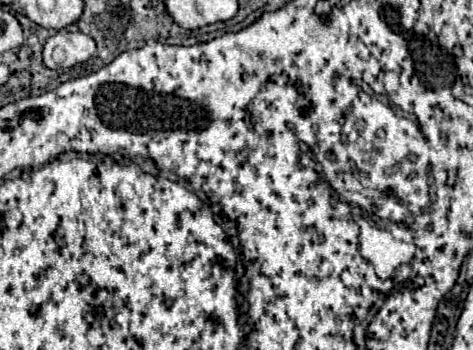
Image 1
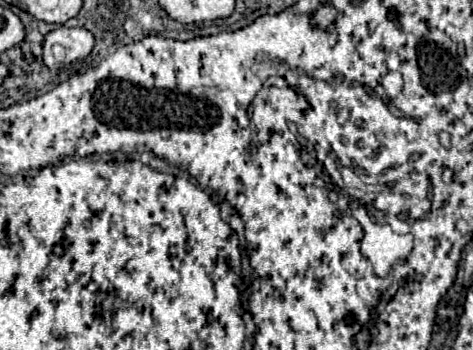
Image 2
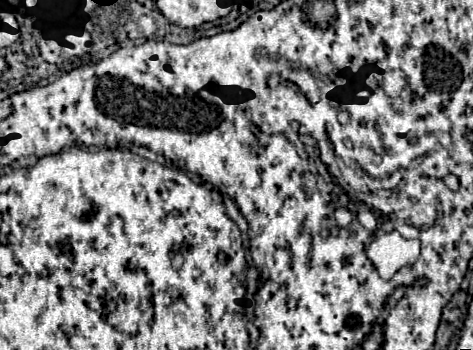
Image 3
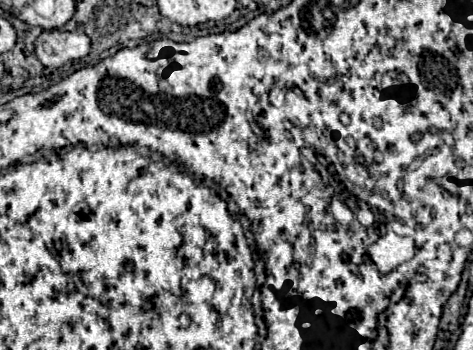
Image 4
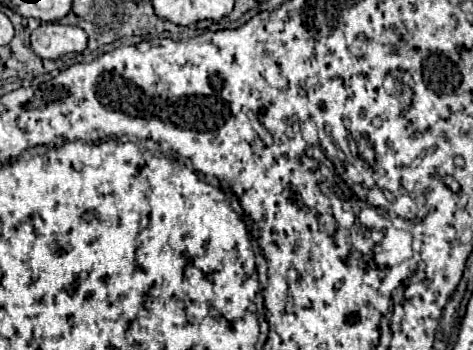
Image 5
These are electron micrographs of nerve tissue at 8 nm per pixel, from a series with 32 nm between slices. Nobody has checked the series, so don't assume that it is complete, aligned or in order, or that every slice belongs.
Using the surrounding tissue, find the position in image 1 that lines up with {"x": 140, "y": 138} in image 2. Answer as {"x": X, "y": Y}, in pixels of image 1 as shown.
{"x": 137, "y": 137}

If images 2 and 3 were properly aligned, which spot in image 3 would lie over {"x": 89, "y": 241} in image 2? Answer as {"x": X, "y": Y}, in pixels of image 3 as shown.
{"x": 86, "y": 240}

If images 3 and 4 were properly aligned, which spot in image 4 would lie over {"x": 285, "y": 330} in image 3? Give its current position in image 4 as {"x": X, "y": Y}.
{"x": 288, "y": 325}

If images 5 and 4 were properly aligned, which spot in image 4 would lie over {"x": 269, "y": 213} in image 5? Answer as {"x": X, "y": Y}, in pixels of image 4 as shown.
{"x": 269, "y": 208}

